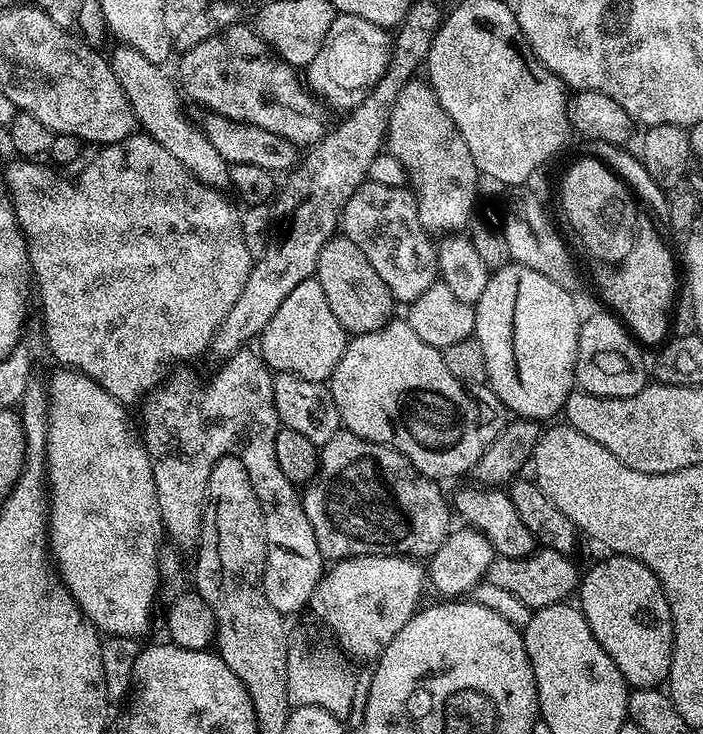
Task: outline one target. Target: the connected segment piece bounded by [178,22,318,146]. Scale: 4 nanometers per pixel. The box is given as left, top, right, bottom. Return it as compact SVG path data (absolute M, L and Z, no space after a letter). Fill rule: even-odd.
M241 22L230 26L224 32L206 38L206 42L198 42L198 46L187 49L180 60L180 78L178 84L183 95L194 103L209 108L212 114L225 120L233 120L237 124L253 124L262 130L270 130L282 138L286 138L297 146L311 146L317 143L316 120L308 116L308 100L300 96L306 92L305 85L296 77L297 69L285 64L269 50L268 46L256 35L247 23Z

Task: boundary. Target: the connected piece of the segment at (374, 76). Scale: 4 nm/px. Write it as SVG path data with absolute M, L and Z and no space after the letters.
M337 15L330 30L326 30L326 39L322 42L318 54L314 54L314 58L306 66L307 87L311 91L313 88L322 99L329 100L334 107L351 109L354 104L352 92L363 93L374 87L378 78L382 78L388 65L389 51L390 36L385 29L374 26L374 22L366 22L366 18Z

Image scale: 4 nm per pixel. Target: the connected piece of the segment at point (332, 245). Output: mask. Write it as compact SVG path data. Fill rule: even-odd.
M337 234L328 239L326 246L322 246L322 254L318 254L314 278L322 286L334 318L338 318L345 332L352 336L370 334L370 330L378 330L393 319L394 301L386 282L378 278L378 270L370 266L366 254L362 254L350 238Z

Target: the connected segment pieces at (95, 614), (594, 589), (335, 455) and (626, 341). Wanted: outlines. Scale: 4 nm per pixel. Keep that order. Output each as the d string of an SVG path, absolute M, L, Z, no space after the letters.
M60 370L50 383L50 544L64 584L71 590L88 623L95 624L108 636L140 638L152 620L152 603L158 600L162 525L154 470L137 425L135 428L128 424L128 412L125 405L119 404L113 396L106 394L106 390L80 372Z
M608 554L605 555L605 557L605 560L598 561L589 572L585 571L583 573L582 579L578 585L578 597L580 596L580 600L578 599L579 610L586 618L586 622L594 634L594 638L598 638L602 650L606 650L606 654L610 654L614 666L618 666L618 670L624 675L624 681L629 686L632 688L655 688L663 685L665 681L667 681L672 660L672 618L666 594L658 582L658 578L642 562L638 562L629 556L618 556L615 554Z
M341 430L320 449L320 465L302 488L306 518L314 526L318 550L325 561L349 560L355 556L411 556L430 558L453 531L454 512L439 483L422 475L401 452L387 444L372 444L352 432Z
M611 311L585 315L580 321L576 351L576 382L583 391L606 398L630 398L650 382L641 345Z

